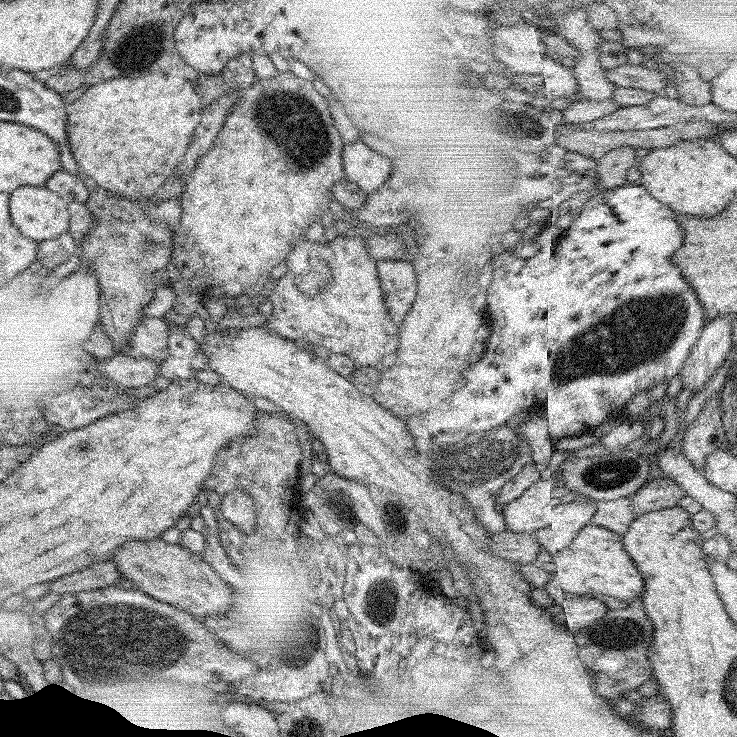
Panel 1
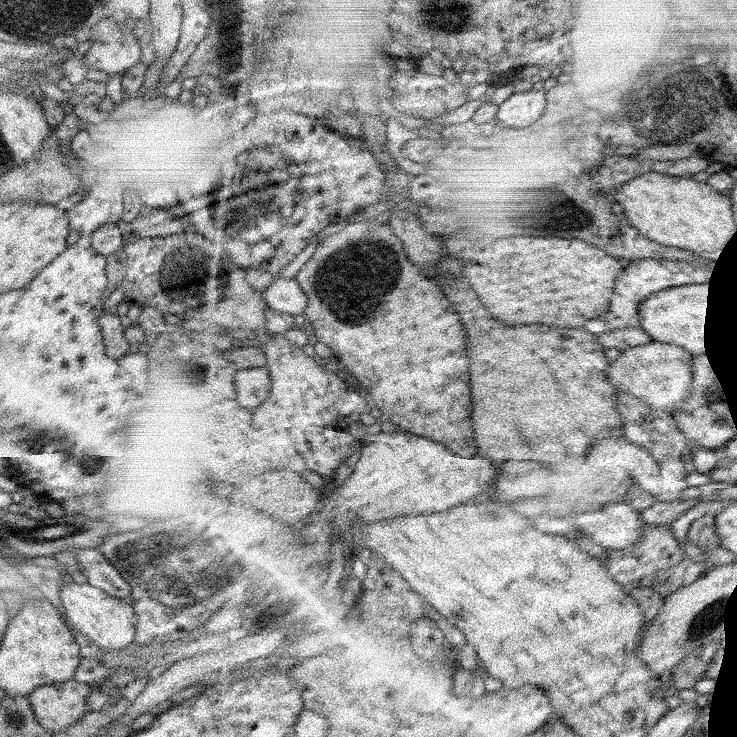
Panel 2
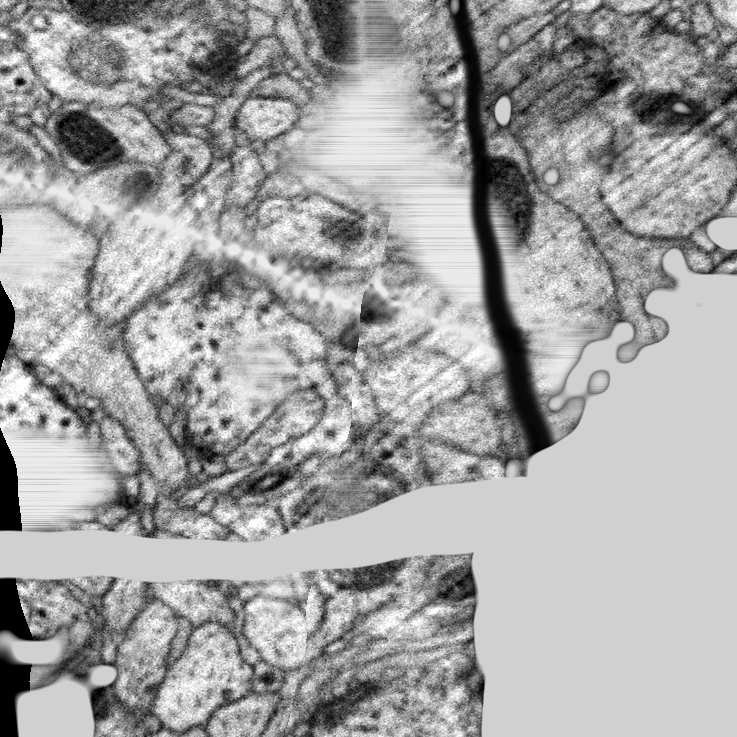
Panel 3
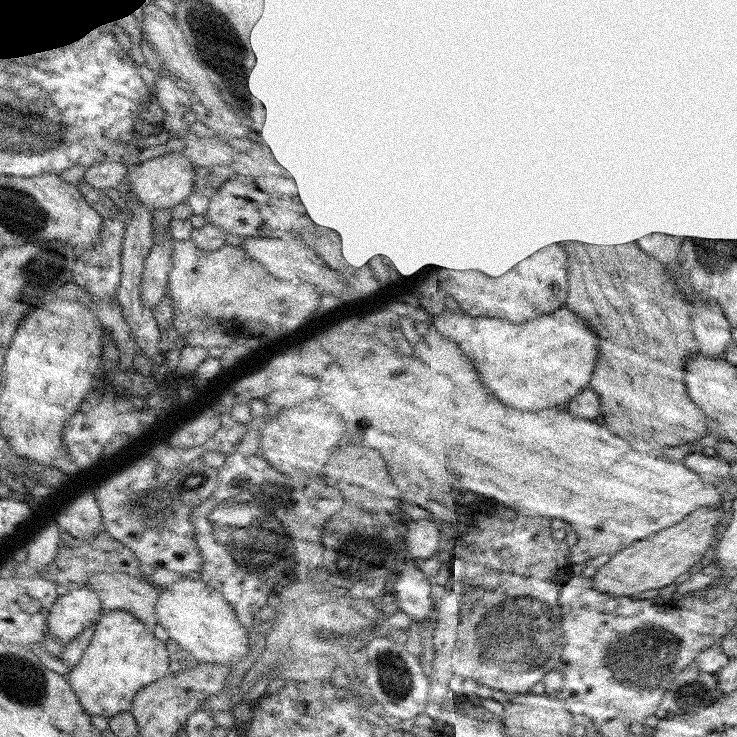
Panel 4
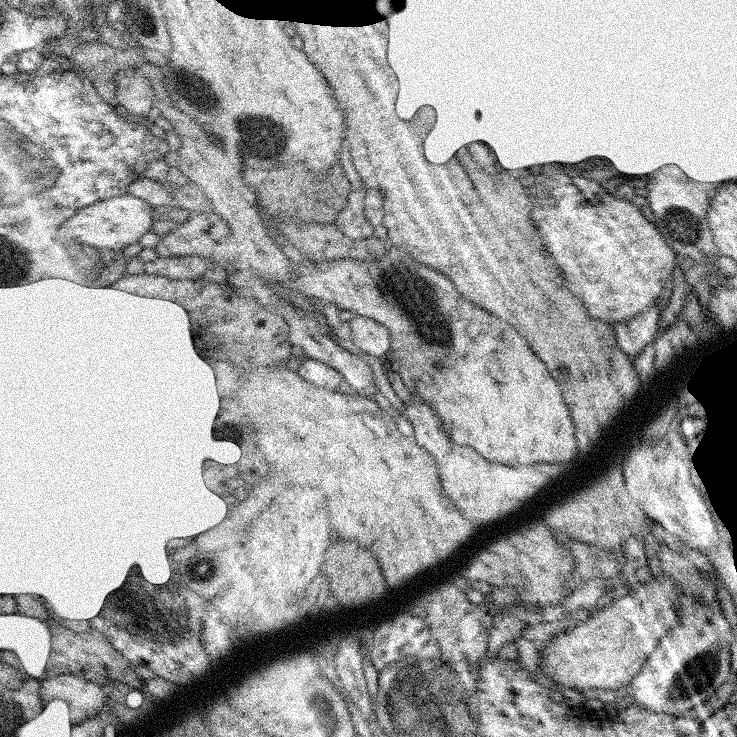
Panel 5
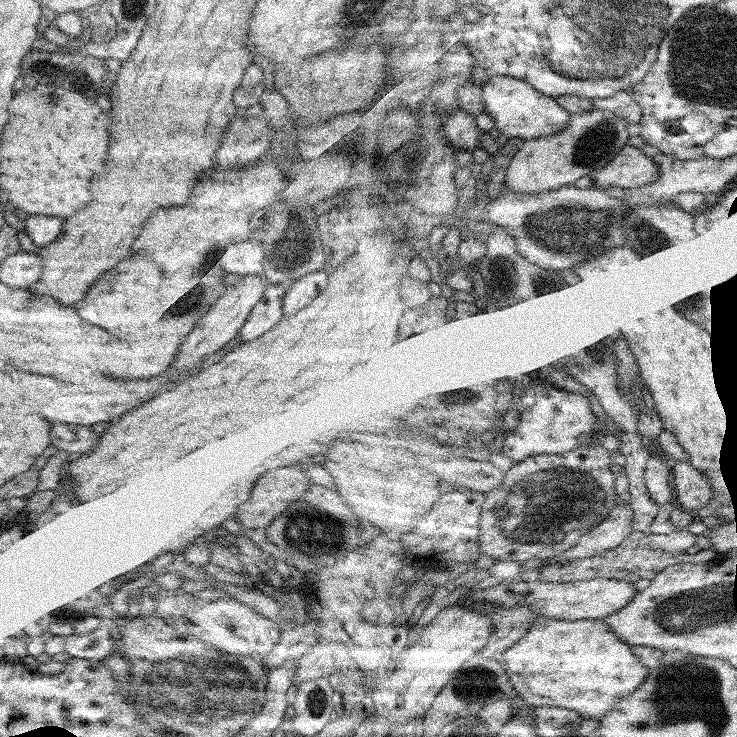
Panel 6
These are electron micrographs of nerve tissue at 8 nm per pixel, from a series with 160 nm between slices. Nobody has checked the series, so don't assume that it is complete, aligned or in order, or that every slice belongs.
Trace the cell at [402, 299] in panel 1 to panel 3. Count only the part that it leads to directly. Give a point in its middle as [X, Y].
[425, 296]

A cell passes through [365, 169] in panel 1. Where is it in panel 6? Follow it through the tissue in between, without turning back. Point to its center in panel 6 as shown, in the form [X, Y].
[247, 258]

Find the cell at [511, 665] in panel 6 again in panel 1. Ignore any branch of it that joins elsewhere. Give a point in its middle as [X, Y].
[595, 566]

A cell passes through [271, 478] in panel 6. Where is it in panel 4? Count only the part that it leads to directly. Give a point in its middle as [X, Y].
[362, 475]

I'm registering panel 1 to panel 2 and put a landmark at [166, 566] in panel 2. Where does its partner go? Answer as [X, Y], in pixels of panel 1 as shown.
[485, 464]

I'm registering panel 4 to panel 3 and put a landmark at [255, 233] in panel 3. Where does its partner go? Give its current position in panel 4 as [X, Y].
[181, 304]

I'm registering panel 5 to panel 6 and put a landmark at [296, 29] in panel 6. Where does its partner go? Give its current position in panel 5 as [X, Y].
[328, 169]

